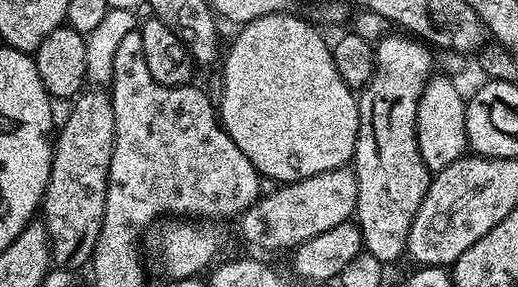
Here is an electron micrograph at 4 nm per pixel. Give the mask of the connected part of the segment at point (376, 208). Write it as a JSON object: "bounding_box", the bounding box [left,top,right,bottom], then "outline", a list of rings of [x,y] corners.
{"bounding_box":[352,32,436,263],"outline":[[[395,32],[374,45],[374,74],[358,97],[358,138],[352,158],[358,181],[356,224],[362,232],[365,252],[383,263],[406,253],[412,219],[424,203],[432,176],[420,155],[416,115],[420,95],[435,72],[436,57],[430,54],[429,44]]]}

